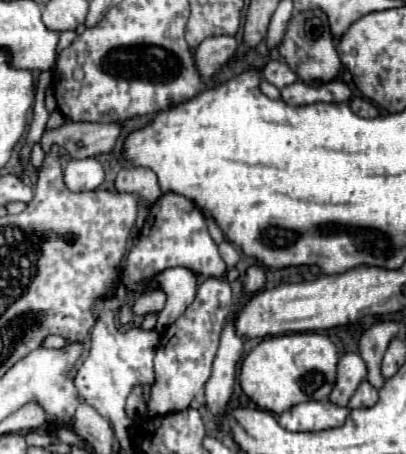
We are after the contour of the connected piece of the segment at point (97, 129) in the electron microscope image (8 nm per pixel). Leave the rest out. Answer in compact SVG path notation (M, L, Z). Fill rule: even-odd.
M66 122L60 128L48 130L42 136L44 150L52 144L64 146L68 158L90 158L108 154L116 148L122 134L122 124L92 124L92 122Z

